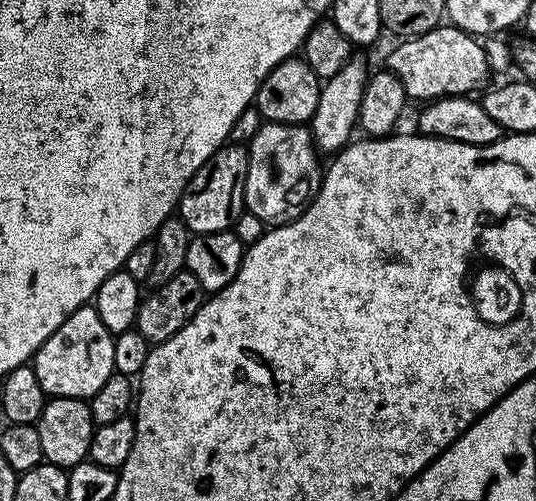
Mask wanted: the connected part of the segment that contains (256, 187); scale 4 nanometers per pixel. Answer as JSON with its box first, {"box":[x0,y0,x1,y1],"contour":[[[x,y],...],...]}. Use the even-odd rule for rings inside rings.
{"box":[244,123,322,225],"contour":[[[261,123],[254,138],[247,141],[248,169],[244,206],[269,225],[288,224],[312,203],[322,179],[321,157],[312,133],[302,124]]]}

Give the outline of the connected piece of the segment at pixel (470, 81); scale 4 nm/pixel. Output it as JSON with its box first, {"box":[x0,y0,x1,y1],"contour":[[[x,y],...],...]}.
{"box":[386,26,488,102],"contour":[[[441,26],[421,36],[401,39],[397,43],[400,45],[389,54],[386,68],[402,82],[409,101],[431,102],[441,96],[466,96],[475,93],[475,88],[483,89],[484,79],[488,76],[488,56],[479,42],[475,35],[463,32],[460,28]]]}

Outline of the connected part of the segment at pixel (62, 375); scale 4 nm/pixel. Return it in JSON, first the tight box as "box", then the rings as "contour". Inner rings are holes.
{"box":[32,320,115,400],"contour":[[[88,320],[88,328],[92,328],[92,332],[84,332],[84,336],[76,336],[76,340],[68,340],[68,344],[56,344],[56,340],[48,338],[43,343],[32,360],[44,360],[44,364],[32,364],[36,378],[44,376],[44,380],[38,380],[38,384],[44,390],[45,395],[49,395],[52,388],[56,388],[55,397],[72,397],[89,400],[98,392],[99,387],[106,382],[114,368],[114,340],[115,335],[108,330],[101,322],[100,324],[92,324],[92,320]],[[60,348],[68,348],[68,356],[64,356],[64,352],[60,352]]]}

